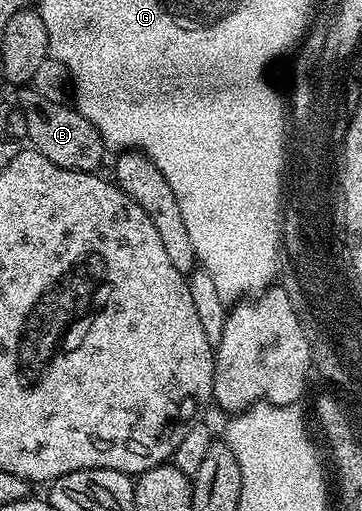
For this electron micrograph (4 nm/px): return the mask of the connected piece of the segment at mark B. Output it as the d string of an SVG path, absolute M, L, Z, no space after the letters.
M29 88L17 90L18 101L22 104L22 121L26 124L26 137L29 144L44 159L56 163L62 169L71 169L81 173L98 173L101 170L102 156L108 152L108 146L102 136L84 119L84 115L73 104L52 103L35 95Z

